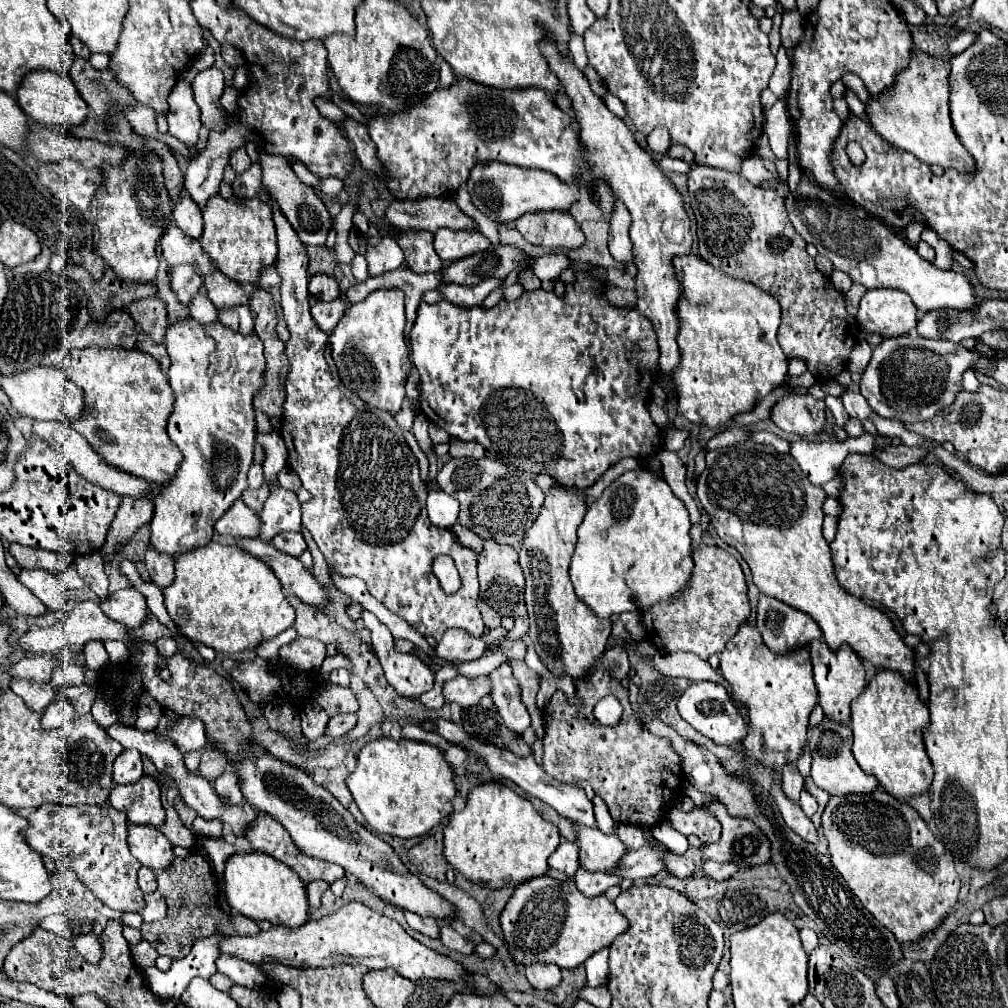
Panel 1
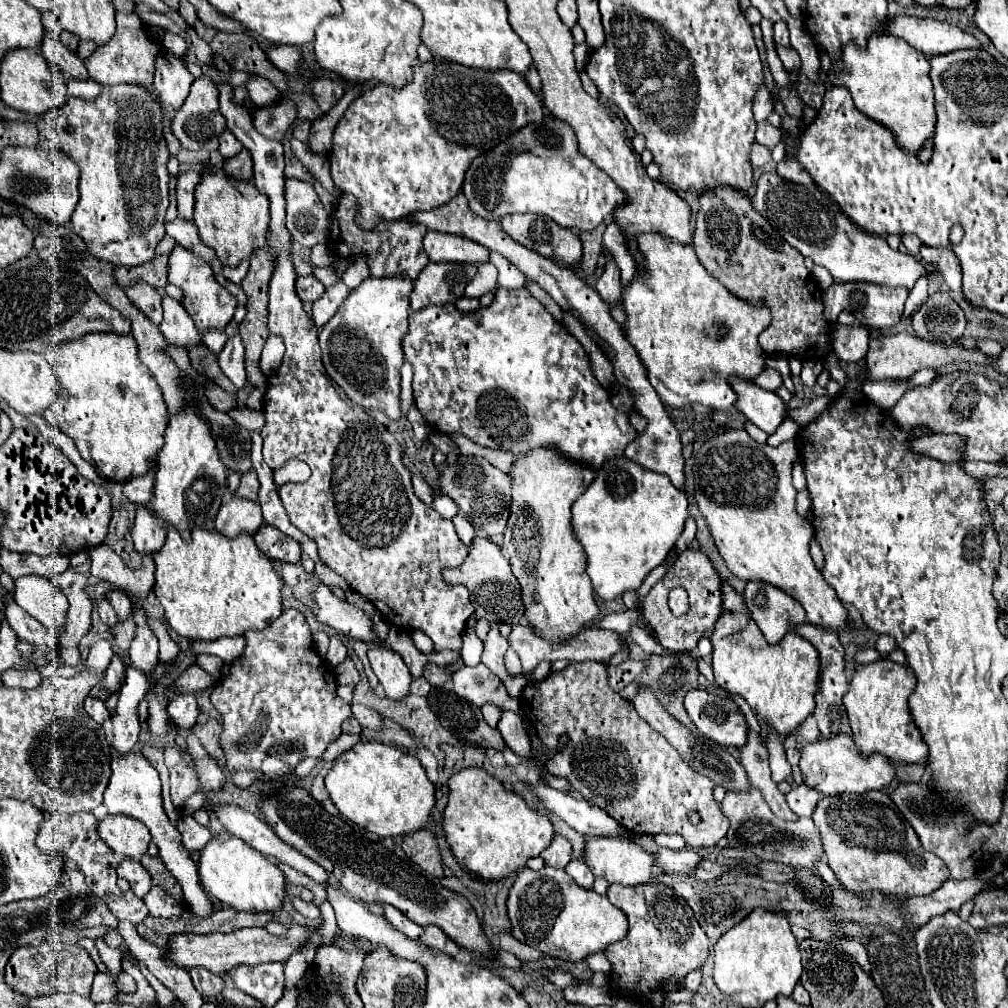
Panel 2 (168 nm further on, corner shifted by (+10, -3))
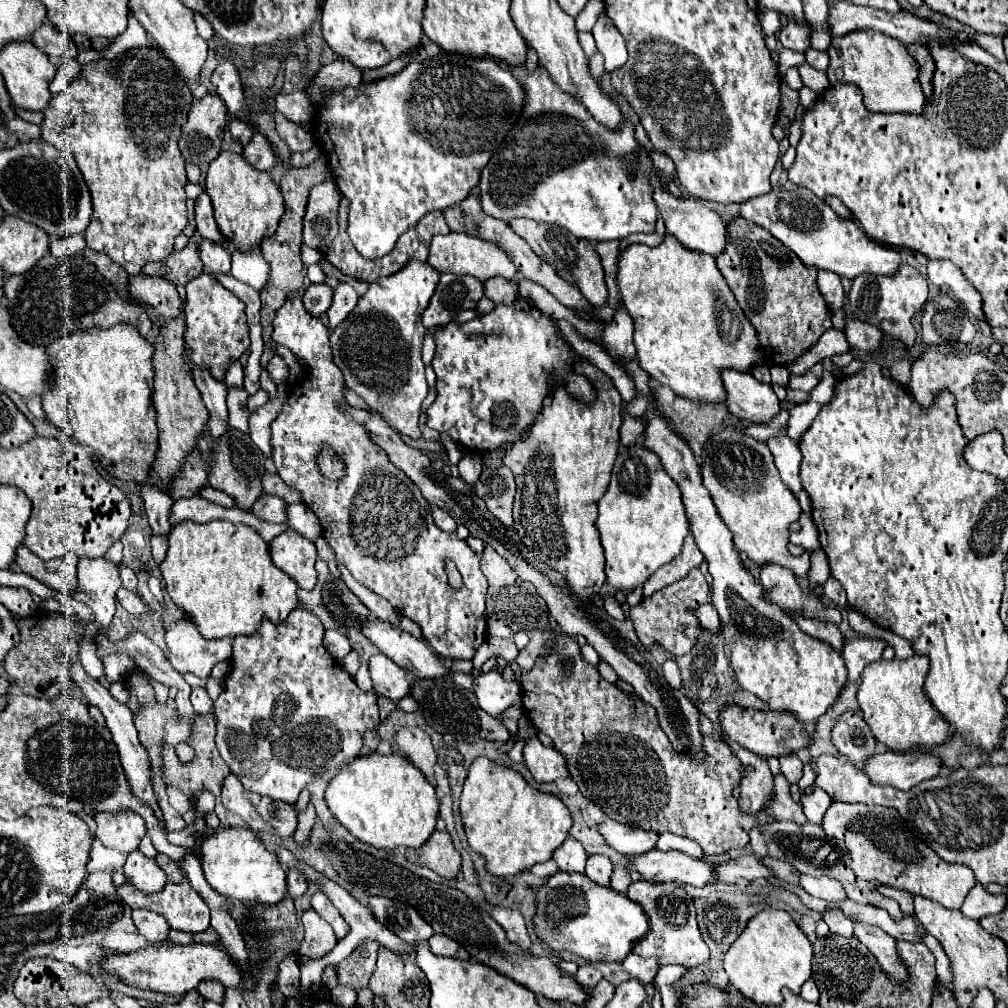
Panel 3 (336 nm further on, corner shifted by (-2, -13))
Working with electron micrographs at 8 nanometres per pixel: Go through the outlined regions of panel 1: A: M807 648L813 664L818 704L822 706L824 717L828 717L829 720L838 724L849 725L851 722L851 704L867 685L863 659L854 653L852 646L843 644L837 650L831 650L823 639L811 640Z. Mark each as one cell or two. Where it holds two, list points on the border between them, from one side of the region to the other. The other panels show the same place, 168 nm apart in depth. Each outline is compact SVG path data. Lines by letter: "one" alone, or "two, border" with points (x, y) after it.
A: one

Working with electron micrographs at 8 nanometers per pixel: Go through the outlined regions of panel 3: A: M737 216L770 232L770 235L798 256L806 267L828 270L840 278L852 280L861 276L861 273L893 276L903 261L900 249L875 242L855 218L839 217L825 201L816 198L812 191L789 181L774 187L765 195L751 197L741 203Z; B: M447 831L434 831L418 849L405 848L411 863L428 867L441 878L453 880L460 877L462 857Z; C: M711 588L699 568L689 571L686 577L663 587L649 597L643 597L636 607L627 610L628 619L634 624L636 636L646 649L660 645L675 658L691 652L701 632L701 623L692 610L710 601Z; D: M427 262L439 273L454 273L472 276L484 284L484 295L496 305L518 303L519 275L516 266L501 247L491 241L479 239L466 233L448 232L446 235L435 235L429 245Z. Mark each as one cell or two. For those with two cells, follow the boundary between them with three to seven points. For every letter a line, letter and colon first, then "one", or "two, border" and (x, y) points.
A: one
B: one
C: one
D: two, border (517, 278), (508, 279), (497, 275), (488, 278), (483, 283)

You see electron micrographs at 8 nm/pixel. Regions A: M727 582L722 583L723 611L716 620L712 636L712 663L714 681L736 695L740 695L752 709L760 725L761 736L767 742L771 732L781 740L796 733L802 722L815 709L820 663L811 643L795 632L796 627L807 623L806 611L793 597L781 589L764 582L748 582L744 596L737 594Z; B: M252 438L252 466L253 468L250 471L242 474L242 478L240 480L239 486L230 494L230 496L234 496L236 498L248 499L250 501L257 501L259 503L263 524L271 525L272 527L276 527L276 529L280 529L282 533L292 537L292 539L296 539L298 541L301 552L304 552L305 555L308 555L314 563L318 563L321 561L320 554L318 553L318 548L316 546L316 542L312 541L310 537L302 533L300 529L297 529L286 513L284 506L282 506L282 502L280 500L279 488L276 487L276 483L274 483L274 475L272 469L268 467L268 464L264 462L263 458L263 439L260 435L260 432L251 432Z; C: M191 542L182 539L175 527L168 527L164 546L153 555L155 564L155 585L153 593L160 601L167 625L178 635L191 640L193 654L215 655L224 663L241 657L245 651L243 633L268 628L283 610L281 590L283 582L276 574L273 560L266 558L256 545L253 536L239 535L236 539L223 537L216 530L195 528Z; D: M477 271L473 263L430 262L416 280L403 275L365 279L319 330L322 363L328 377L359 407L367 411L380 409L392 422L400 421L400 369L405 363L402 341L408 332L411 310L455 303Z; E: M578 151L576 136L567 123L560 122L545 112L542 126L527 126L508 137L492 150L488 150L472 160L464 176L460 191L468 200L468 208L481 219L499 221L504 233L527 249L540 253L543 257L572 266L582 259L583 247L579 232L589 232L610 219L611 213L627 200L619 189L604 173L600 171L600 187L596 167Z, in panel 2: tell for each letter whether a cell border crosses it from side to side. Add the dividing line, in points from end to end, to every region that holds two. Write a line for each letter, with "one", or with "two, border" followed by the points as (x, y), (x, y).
A: two, border (743, 597), (751, 619), (771, 644), (777, 644), (790, 631), (794, 632)
B: two, border (253, 467), (258, 481), (257, 500)
C: two, border (242, 636), (222, 636), (211, 641), (201, 639), (191, 641)
D: two, border (413, 280), (413, 286), (409, 292), (409, 306), (411, 309)
E: two, border (498, 220), (506, 214), (514, 212), (544, 214), (561, 226), (570, 228), (577, 233)

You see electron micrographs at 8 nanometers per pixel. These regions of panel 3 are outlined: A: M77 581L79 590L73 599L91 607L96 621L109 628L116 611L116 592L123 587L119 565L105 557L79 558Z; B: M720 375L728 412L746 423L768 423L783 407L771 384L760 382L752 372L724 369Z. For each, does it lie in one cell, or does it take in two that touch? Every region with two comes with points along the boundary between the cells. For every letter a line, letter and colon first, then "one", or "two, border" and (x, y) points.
A: one
B: one

